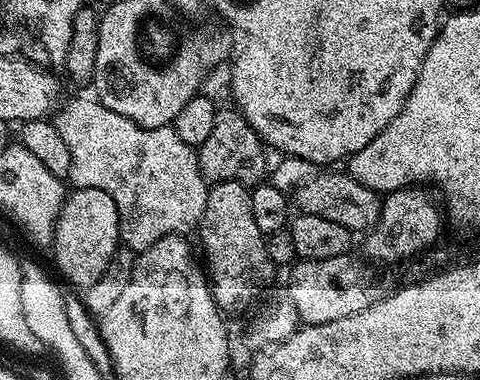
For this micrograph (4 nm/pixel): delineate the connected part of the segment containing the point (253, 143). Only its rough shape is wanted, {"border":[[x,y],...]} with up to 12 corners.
{"border":[[234,107],[219,108],[198,148],[211,184],[252,189],[269,176],[259,135]]}

